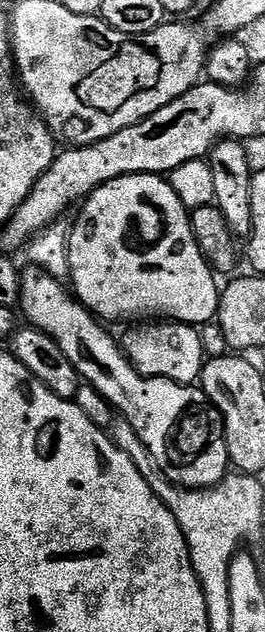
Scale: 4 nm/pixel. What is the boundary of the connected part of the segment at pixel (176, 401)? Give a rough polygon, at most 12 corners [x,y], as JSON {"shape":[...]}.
{"shape":[[42,267],[20,272],[30,328],[130,422],[177,487],[231,467],[201,387],[140,375]]}

